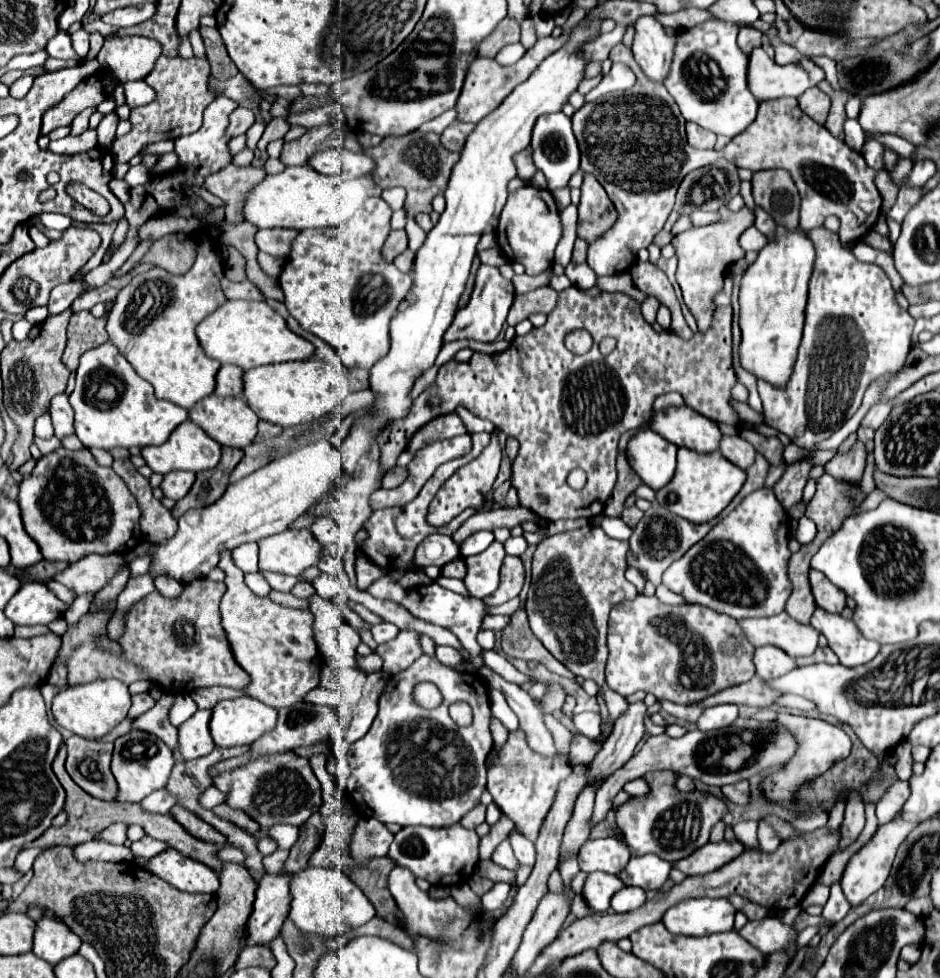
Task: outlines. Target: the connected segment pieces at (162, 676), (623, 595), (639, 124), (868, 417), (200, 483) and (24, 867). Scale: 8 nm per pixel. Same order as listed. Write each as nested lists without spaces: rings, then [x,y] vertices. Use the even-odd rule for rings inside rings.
[[[199,578],[185,584],[183,594],[175,600],[163,598],[157,590],[147,594],[127,614],[127,632],[119,642],[125,650],[121,656],[107,654],[93,642],[95,634],[107,634],[111,614],[89,612],[77,626],[67,628],[67,632],[61,636],[61,648],[55,664],[67,666],[69,686],[87,684],[99,678],[117,678],[125,684],[151,678],[171,694],[189,694],[205,686],[229,686],[241,690],[249,684],[249,676],[235,662],[225,638],[225,630],[221,628],[219,602],[223,594],[225,584],[209,578]]]
[[[593,526],[545,538],[533,554],[533,580],[525,606],[531,630],[541,644],[575,676],[591,678],[599,684],[609,710],[609,718],[601,730],[603,738],[609,738],[615,720],[627,710],[625,698],[605,684],[609,610],[617,602],[637,596],[637,588],[625,580],[627,550],[627,542],[617,542]]]
[[[617,44],[609,58],[611,62],[627,64],[635,72],[635,86],[627,92],[607,94],[607,98],[585,104],[573,114],[573,132],[581,150],[581,170],[599,180],[619,212],[615,226],[589,246],[587,264],[597,276],[627,272],[631,264],[635,264],[637,252],[647,248],[663,228],[673,210],[675,192],[683,176],[725,156],[719,150],[697,150],[687,144],[683,130],[685,120],[673,96],[663,84],[645,78],[629,48]]]
[[[889,400],[889,402],[883,402],[883,404],[879,404],[879,406],[873,406],[873,408],[865,414],[865,418],[863,418],[863,422],[861,422],[861,428],[873,428],[873,430],[877,430],[879,424],[889,416],[889,412],[891,412],[891,400]]]
[[[223,448],[223,458],[217,464],[217,468],[199,472],[193,488],[189,490],[189,494],[185,498],[181,498],[173,506],[171,514],[175,518],[179,518],[191,508],[205,508],[205,506],[215,504],[223,496],[223,492],[227,490],[229,476],[231,476],[233,468],[239,464],[241,458],[243,458],[243,450],[239,450],[239,448]]]
[[[25,848],[17,860],[15,860],[15,868],[21,870],[21,872],[27,872],[31,866],[33,866],[33,860],[37,858],[37,854],[41,854],[45,848]]]

